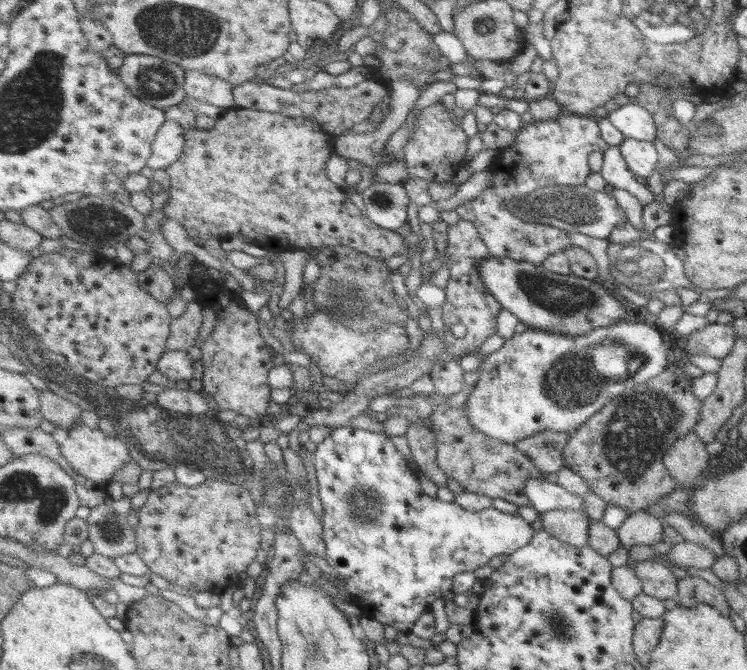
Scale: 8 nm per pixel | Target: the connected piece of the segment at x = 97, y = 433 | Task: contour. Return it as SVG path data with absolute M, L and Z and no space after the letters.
M84 424L68 430L68 440L61 444L61 448L62 454L66 456L66 460L72 464L78 474L82 474L88 479L94 479L99 483L112 481L116 472L133 459L132 452L124 440L110 437L106 432L102 432L98 428L90 428Z

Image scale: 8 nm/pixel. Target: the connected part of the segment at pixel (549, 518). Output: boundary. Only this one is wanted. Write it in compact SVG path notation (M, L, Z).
M553 510L542 516L545 529L566 543L583 547L590 543L591 518L584 510Z

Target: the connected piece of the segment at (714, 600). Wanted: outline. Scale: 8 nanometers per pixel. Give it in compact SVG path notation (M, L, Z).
M687 575L677 579L676 600L685 607L693 607L696 603L706 603L717 608L724 616L731 615L731 607L725 599L723 591L698 576Z

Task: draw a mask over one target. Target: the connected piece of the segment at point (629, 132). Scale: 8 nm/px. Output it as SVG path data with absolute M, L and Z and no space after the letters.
M630 102L612 111L609 119L620 129L625 138L636 140L656 141L656 125L643 105Z

